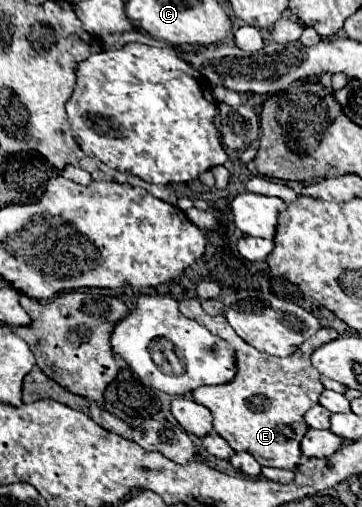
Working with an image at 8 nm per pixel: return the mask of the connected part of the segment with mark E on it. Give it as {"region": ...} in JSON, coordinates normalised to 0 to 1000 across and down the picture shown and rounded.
{"region":[[[514,590],[497,598],[497,617],[541,637],[564,641],[580,657],[630,673],[652,696],[652,740],[635,755],[547,763],[530,771],[541,795],[580,807],[591,822],[597,854],[630,870],[630,878],[652,893],[691,893],[729,921],[773,921],[773,925],[818,925],[834,901],[829,866],[840,862],[851,838],[840,830],[840,815],[878,795],[895,759],[884,751],[884,736],[856,716],[856,700],[895,677],[934,669],[934,653],[912,645],[890,645],[873,661],[840,673],[807,700],[773,708],[751,700],[729,700],[685,680],[674,669],[652,661],[652,653],[630,641],[624,625],[586,625],[558,613],[541,590]]]}

